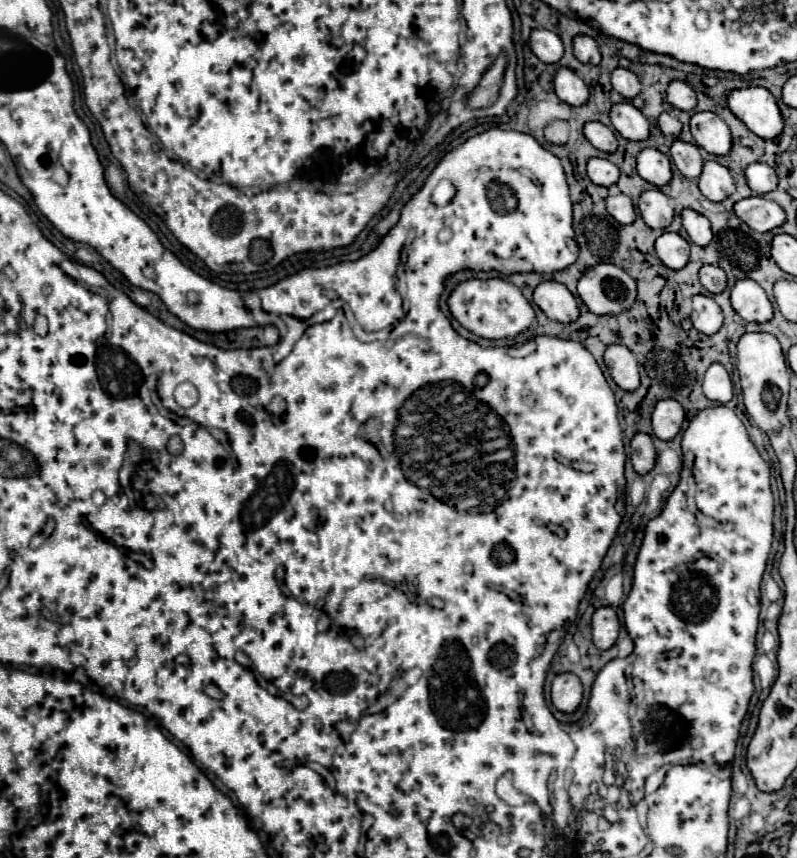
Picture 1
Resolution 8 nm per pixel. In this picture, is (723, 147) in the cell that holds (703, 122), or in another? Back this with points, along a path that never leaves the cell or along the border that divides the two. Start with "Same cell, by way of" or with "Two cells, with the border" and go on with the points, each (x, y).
Same cell, by way of (712, 134)

